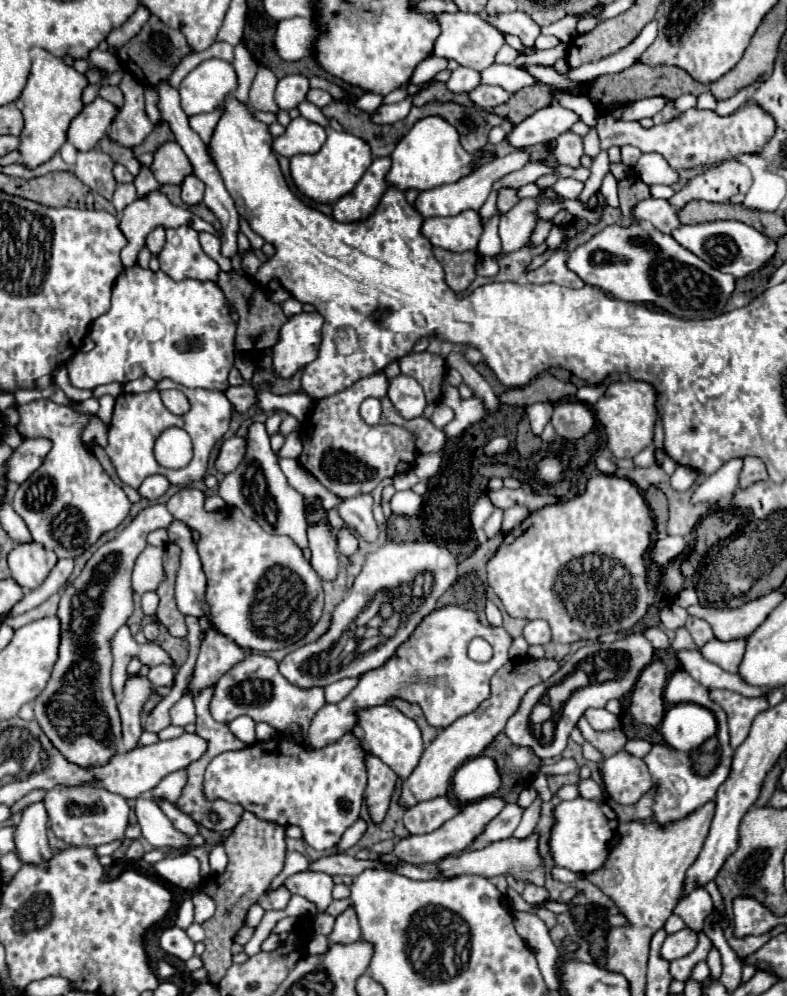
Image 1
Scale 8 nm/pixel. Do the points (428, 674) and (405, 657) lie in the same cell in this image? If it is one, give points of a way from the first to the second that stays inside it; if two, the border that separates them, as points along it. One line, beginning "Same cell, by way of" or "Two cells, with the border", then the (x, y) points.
Same cell, by way of (418, 661)

